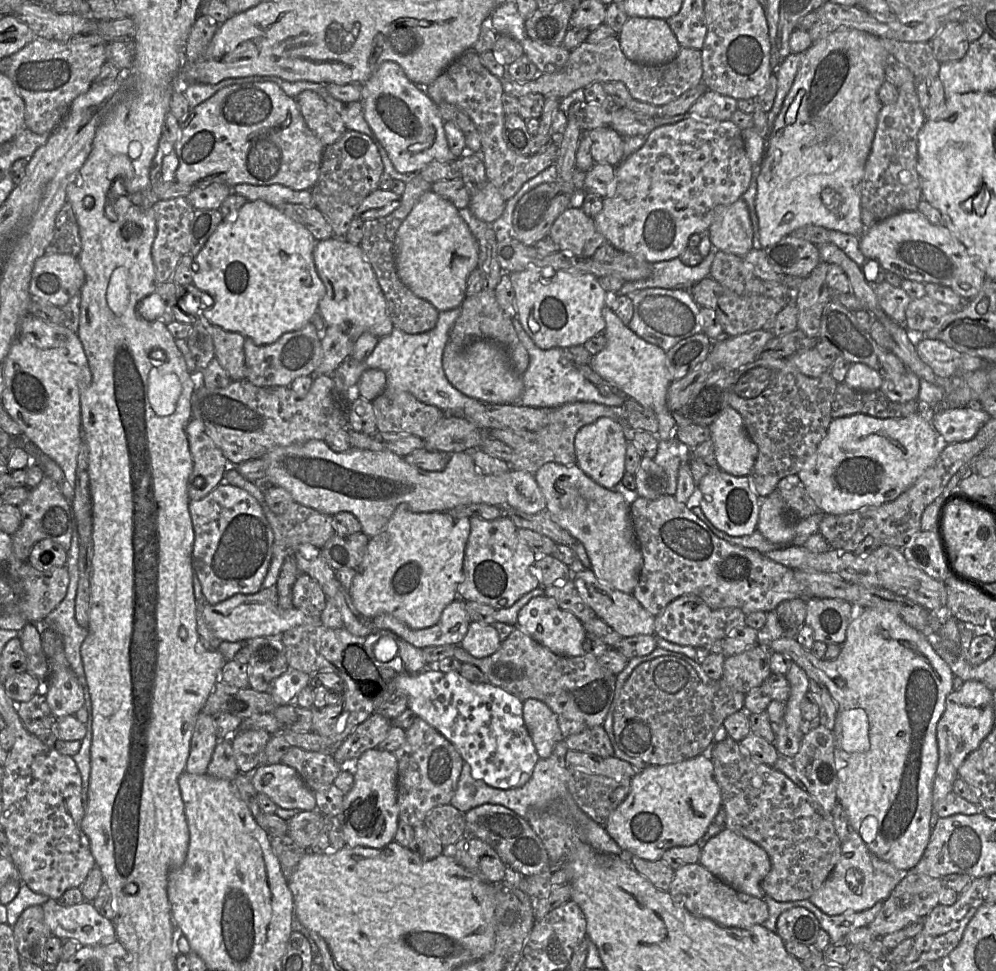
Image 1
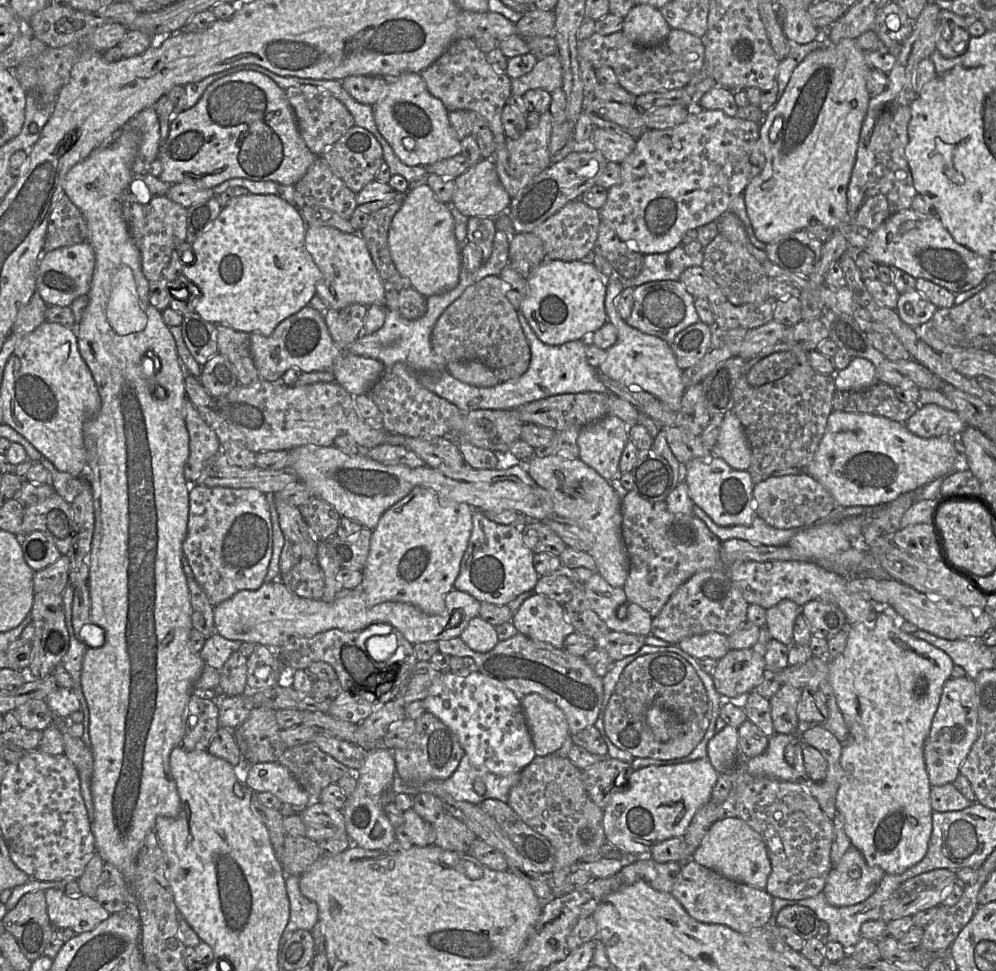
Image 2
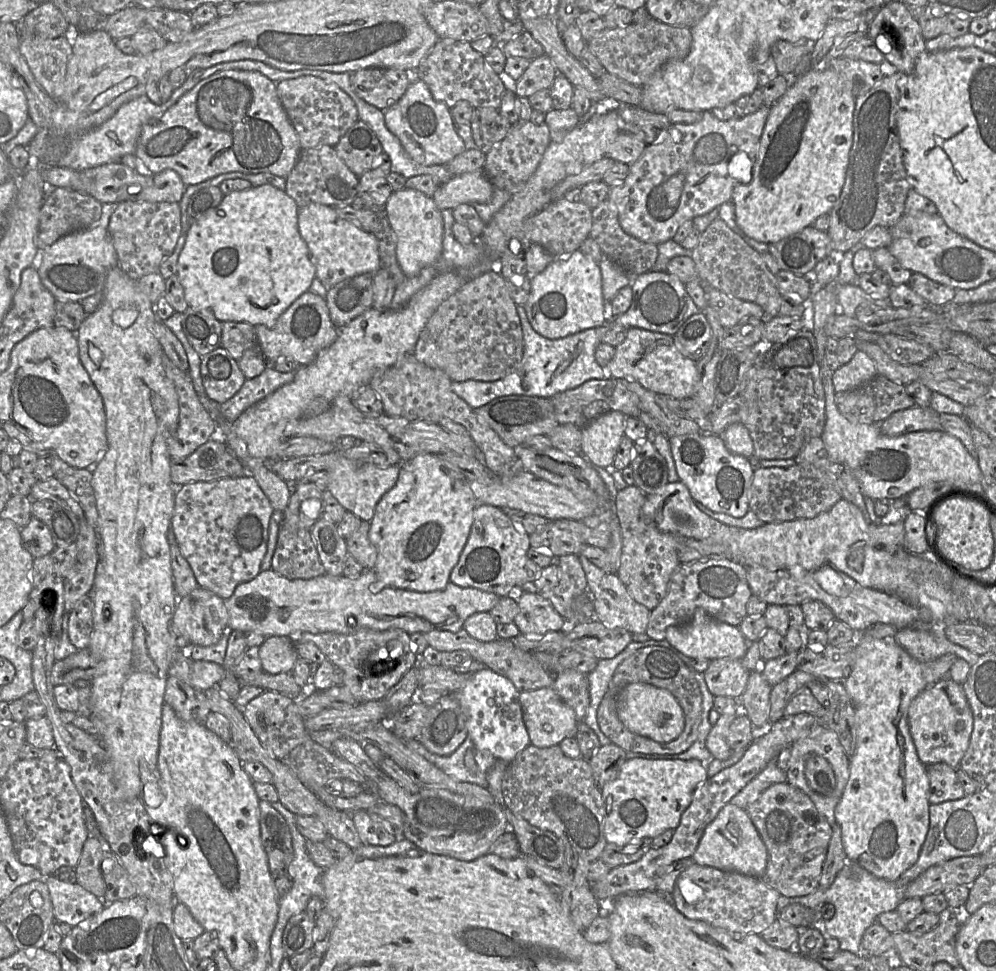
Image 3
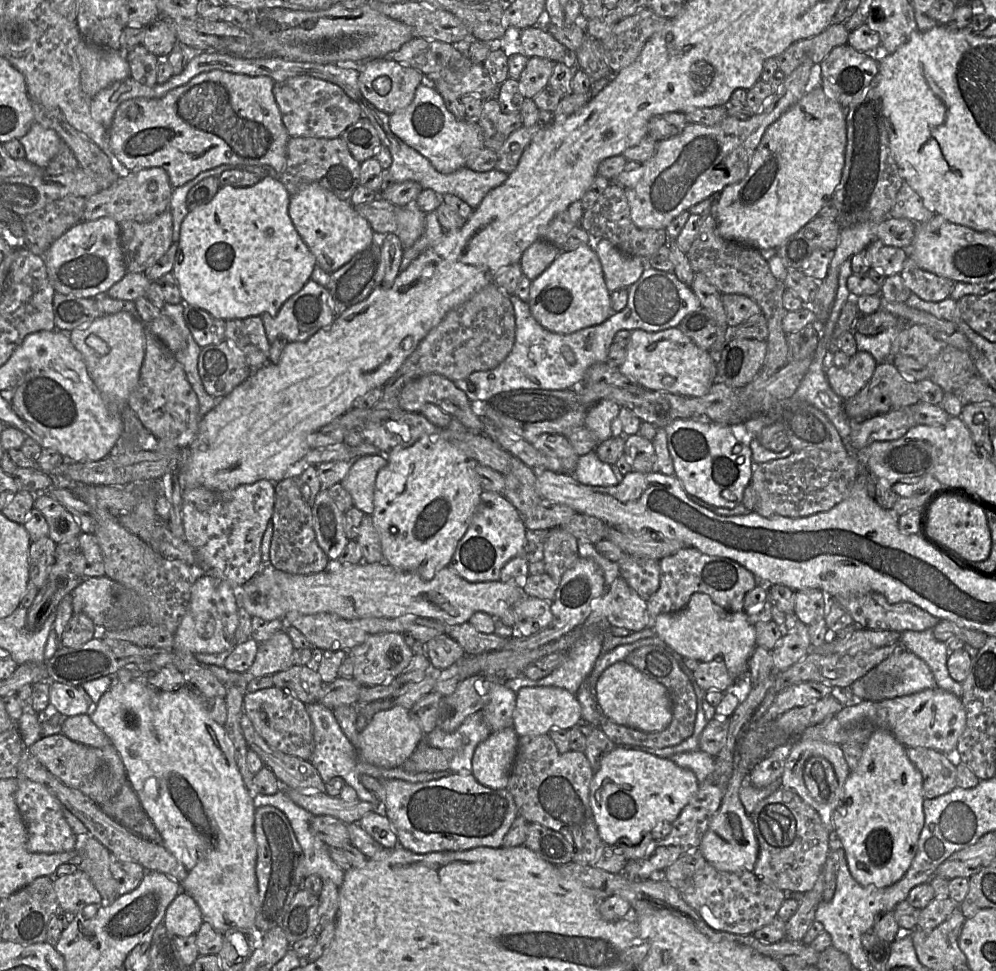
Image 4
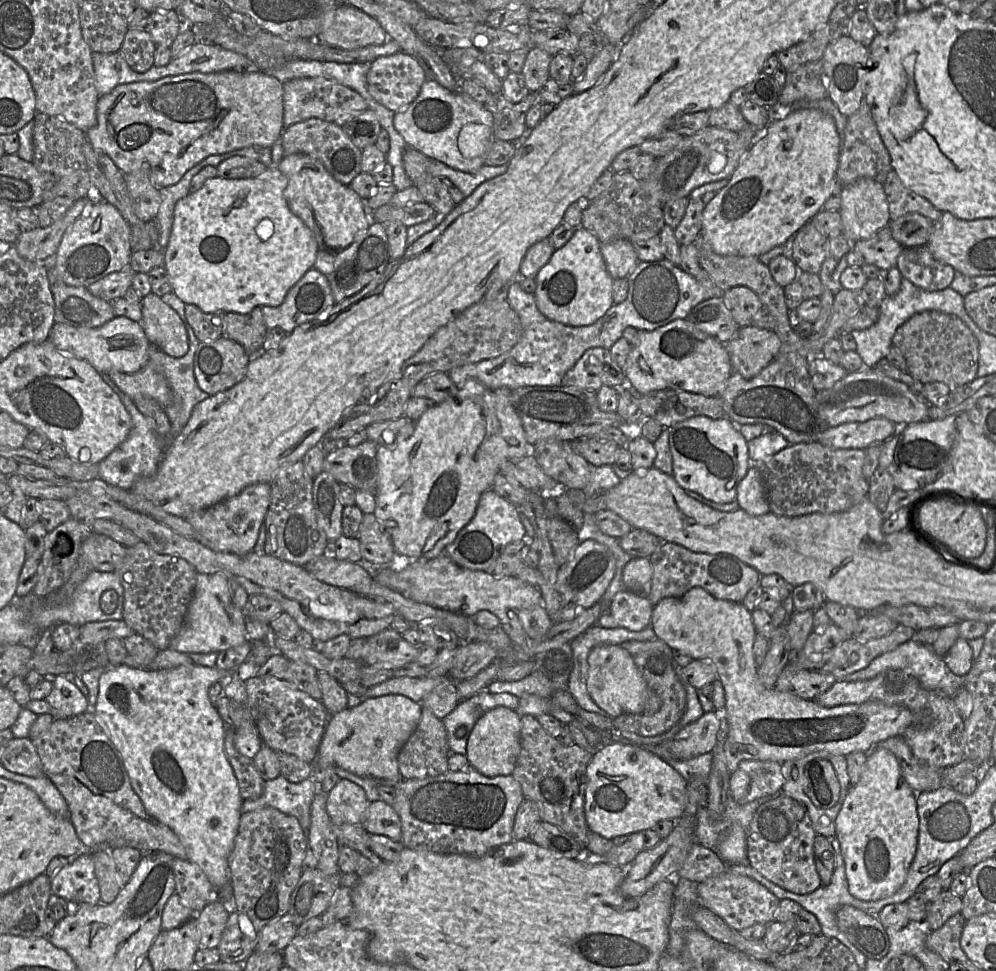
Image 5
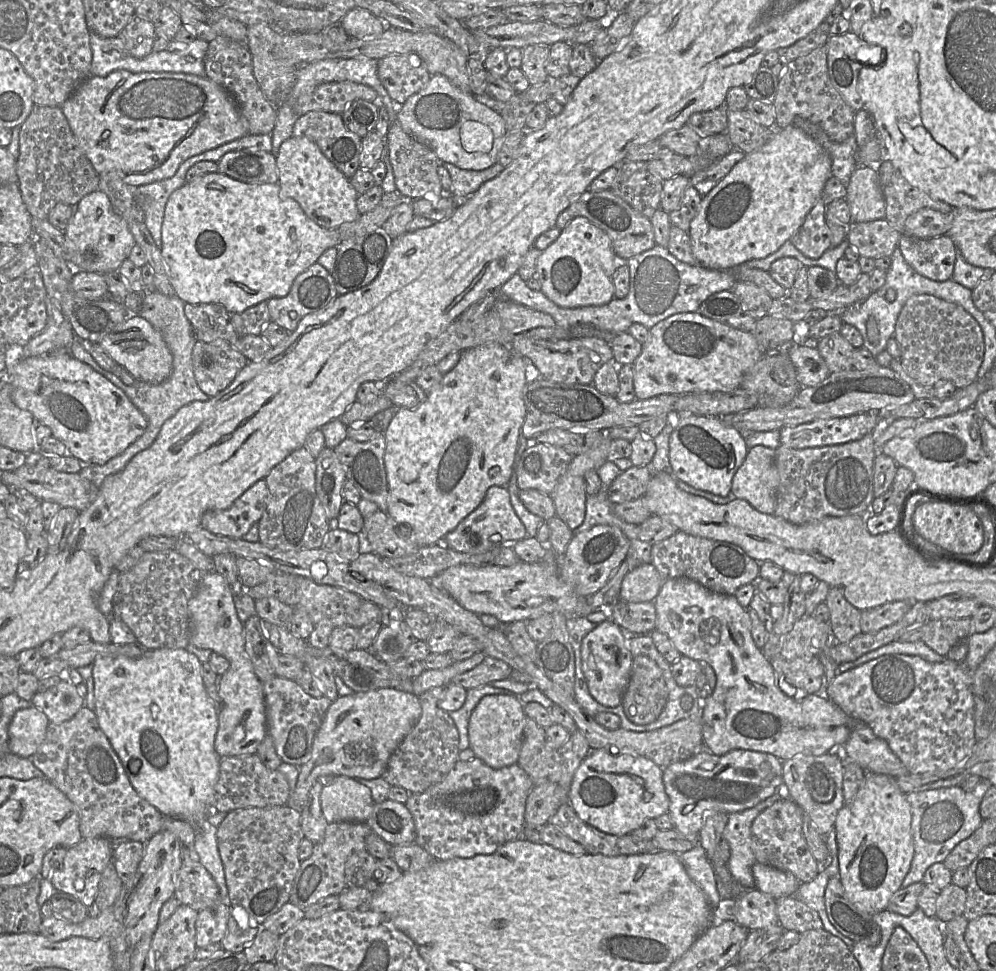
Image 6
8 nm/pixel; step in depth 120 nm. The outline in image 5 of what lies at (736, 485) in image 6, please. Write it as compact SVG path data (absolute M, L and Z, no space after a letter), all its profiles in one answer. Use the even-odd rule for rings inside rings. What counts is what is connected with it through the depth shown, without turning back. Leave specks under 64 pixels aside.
M757 465L750 466L745 477L738 483L736 501L742 510L751 515L770 512L761 470Z

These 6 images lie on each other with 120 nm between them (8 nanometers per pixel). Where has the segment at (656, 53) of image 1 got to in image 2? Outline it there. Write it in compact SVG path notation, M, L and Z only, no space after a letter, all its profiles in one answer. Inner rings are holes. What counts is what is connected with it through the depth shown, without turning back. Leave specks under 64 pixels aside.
M637 4L624 18L622 31L639 46L656 46L666 40L671 29L659 9Z

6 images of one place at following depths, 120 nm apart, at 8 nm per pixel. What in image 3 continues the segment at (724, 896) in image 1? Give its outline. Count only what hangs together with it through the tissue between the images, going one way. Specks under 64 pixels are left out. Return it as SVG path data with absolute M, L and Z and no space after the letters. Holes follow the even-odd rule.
M694 863L678 877L671 901L687 918L704 921L734 934L761 935L777 918L780 895L758 877Z

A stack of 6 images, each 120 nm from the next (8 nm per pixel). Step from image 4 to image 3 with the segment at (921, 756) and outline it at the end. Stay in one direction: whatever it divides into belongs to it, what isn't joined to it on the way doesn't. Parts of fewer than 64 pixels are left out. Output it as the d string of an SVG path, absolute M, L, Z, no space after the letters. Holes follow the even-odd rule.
M945 763L926 765L926 774L929 780L929 804L940 804L965 796L957 779L956 769L949 765Z

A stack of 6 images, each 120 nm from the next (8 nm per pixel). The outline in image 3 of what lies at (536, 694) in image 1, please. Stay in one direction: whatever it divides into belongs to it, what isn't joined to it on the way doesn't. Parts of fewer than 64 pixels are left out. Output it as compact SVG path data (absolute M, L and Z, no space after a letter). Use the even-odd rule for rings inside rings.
M463 628L455 633L433 630L423 633L423 635L428 644L438 651L468 651L474 660L483 663L495 673L507 677L519 692L543 687L554 689L561 699L574 709L578 721L583 722L585 720L590 705L588 674L574 669L562 668L558 662L561 655L549 652L524 651L516 647L509 639L498 638L492 642L483 642L471 637Z

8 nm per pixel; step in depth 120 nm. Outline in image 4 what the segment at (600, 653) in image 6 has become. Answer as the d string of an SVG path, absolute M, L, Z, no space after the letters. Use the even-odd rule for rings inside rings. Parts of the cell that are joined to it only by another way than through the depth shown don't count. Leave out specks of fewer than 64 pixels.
M626 661L603 671L596 683L596 700L602 714L613 722L646 732L666 729L672 720L672 702L667 688Z

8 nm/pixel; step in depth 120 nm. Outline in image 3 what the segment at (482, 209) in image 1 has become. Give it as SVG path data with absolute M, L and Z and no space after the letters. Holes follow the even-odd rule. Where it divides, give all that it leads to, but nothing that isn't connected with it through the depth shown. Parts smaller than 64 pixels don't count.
M480 170L454 176L447 183L439 185L432 198L440 210L454 209L460 204L487 203L492 197L493 191L494 185L484 170Z

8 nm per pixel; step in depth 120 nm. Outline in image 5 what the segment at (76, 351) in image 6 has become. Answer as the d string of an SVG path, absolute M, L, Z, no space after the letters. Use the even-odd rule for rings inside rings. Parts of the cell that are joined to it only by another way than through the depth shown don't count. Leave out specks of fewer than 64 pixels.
M174 292L165 294L160 298L165 304L172 307L179 314L187 330L189 338L189 350L184 356L179 358L175 358L166 354L155 344L151 344L149 349L150 362L153 363L153 367L158 372L162 373L165 376L173 391L174 403L166 409L166 414L169 417L171 423L171 437L173 439L181 433L181 431L189 421L193 408L201 401L210 397L210 395L207 392L204 392L199 387L195 377L194 356L200 341L196 337L191 325L189 324L185 316L185 303L182 300L180 300ZM106 373L100 374L103 380L119 396L132 418L132 429L127 439L120 444L108 457L99 463L99 479L109 485L129 490L141 477L149 477L156 473L163 452L171 438L158 436L147 418L139 411L135 402L126 395Z

